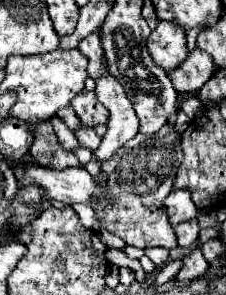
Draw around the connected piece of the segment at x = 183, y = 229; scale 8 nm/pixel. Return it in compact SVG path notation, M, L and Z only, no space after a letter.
M197 220L183 222L183 226L175 226L175 234L179 238L179 246L191 248L199 236L199 222Z

